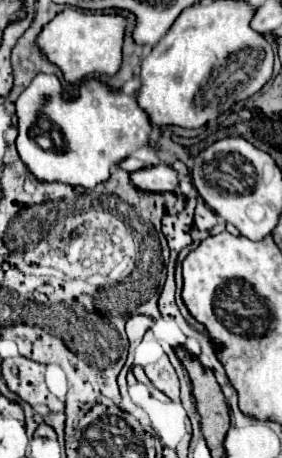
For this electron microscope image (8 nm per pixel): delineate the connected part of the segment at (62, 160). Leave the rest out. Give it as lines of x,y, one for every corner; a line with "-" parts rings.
40,73
16,99
16,115
16,149
26,167
34,173
34,177
38,177
40,181
62,181
70,185
82,185
86,189
104,183
110,177
110,169
118,161
148,143
148,135
152,131
148,115
138,107
134,95
120,95
116,91
110,91
102,87
96,79
84,81
76,97
66,97
62,83
56,75

